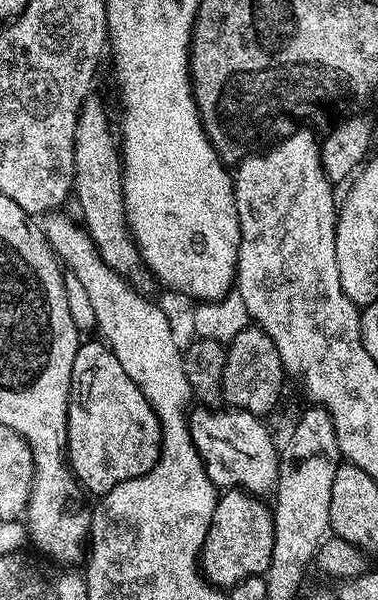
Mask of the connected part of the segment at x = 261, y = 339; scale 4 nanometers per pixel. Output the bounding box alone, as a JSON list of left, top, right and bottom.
[222,325,285,417]

